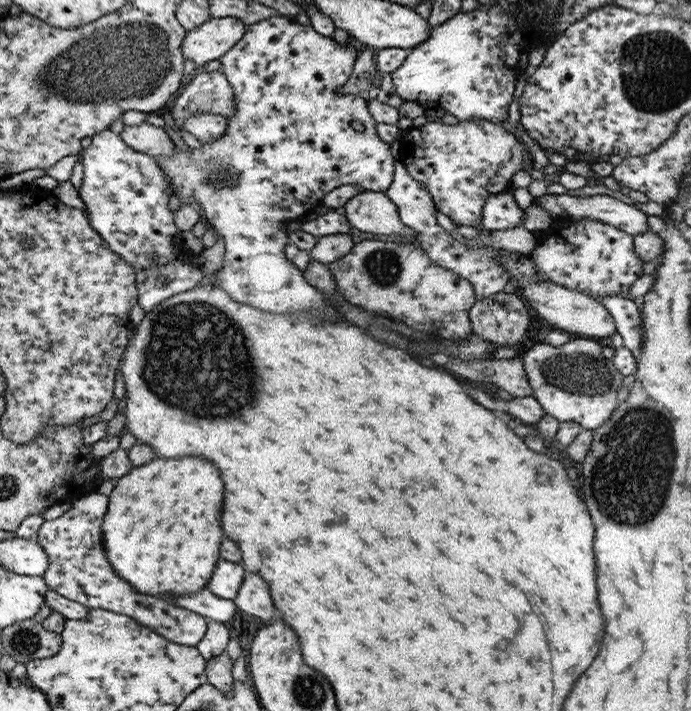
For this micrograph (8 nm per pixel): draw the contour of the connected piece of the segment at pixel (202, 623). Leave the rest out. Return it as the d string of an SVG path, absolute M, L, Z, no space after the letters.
M98 492L81 496L74 500L71 508L60 517L44 521L32 537L44 547L46 555L49 556L49 567L43 575L50 591L78 602L89 610L105 609L130 616L168 640L196 647L208 631L207 617L189 609L177 608L160 596L139 592L118 575L113 564L108 561L102 534L103 518L108 510L108 503L109 497Z

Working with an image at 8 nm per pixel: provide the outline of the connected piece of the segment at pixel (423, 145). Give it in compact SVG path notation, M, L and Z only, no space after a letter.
M431 120L424 126L412 127L405 131L400 142L397 160L404 165L409 176L426 186L437 211L446 214L457 226L481 226L486 199L493 194L508 191L512 176L518 170L529 171L530 164L534 167L534 159L532 156L527 156L529 150L524 143L521 146L515 136L508 133L501 125L486 120L459 121L453 126Z

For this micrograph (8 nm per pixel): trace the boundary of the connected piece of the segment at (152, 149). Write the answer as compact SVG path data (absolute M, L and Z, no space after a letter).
M143 122L138 126L125 126L119 134L121 140L137 152L152 158L177 153L174 142L162 128Z

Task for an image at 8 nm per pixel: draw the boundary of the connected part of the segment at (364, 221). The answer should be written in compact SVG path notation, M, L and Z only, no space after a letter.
M360 191L345 204L345 217L354 228L372 234L416 236L417 231L406 228L398 208L383 192Z

